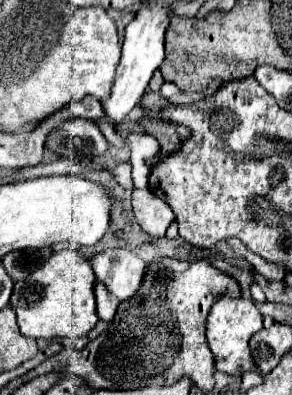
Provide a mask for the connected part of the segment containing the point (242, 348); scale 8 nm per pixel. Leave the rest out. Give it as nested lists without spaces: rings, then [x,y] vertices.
[[[220,298],[208,312],[206,318],[206,340],[208,348],[214,356],[214,368],[224,374],[242,376],[244,372],[260,372],[260,368],[254,364],[250,354],[250,338],[262,330],[262,314],[254,306],[252,300],[246,298]]]

